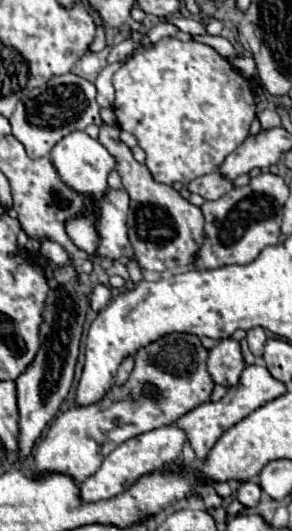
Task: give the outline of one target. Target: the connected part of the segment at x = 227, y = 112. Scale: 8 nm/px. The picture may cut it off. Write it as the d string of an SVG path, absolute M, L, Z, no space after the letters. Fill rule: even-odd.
M168 37L134 55L114 73L116 101L114 113L118 127L130 131L146 153L146 167L158 183L172 185L176 181L190 183L192 179L214 173L216 167L236 151L248 137L248 129L256 119L256 101L246 79L210 45L196 41L178 41Z

